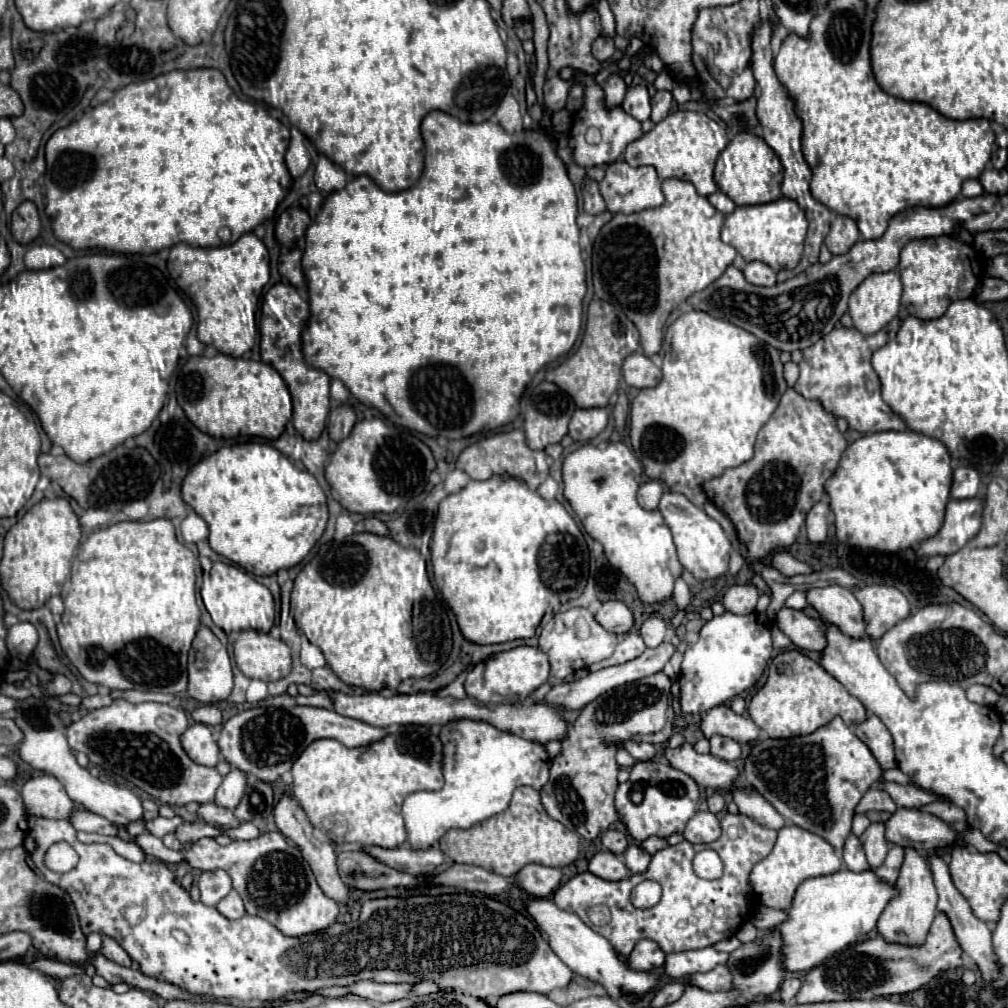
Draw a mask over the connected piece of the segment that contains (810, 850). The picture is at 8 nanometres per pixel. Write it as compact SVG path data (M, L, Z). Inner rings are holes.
M788 825L786 829L778 831L778 841L772 853L754 867L754 873L750 873L750 883L754 885L754 893L758 893L762 905L786 911L790 909L794 893L804 879L830 875L838 869L842 869L842 857L824 837L810 833L802 827Z

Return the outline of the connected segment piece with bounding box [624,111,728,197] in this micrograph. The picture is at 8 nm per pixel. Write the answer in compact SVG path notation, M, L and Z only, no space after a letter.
M676 111L662 119L658 125L654 125L650 133L632 141L624 151L624 159L632 167L652 165L658 171L660 179L668 177L686 179L694 183L700 195L708 197L718 191L714 183L714 163L718 159L718 153L726 147L726 143L728 143L726 129L712 121L708 115L696 111Z

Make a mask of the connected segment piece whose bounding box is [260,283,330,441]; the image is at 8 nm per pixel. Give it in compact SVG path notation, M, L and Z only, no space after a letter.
M278 283L270 287L270 291L264 297L262 303L262 321L260 321L260 353L262 361L278 369L282 373L282 379L286 381L290 395L292 395L292 405L294 405L294 415L292 415L292 425L296 431L306 439L306 441L316 441L320 433L326 427L326 417L330 411L330 377L314 367L308 367L302 355L302 329L306 327L308 321L308 303L298 295L296 287L288 283Z

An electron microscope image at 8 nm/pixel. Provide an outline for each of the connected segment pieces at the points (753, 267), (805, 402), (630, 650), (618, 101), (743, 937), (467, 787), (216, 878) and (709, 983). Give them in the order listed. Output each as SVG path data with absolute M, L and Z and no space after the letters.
M750 261L744 265L742 269L744 277L748 283L752 285L766 285L766 287L772 287L776 283L776 273L762 261Z
M788 387L780 399L778 409L772 413L770 421L758 433L756 455L744 465L726 469L720 477L702 483L702 489L708 501L712 501L718 509L722 509L728 515L740 541L744 541L748 547L748 557L762 559L764 555L776 549L786 549L796 541L800 527L806 519L806 513L826 493L824 483L832 477L838 459L846 447L848 443L836 425L836 417L830 411L826 411L822 403L814 399L806 399L796 389Z
M626 633L624 637L620 637L620 641L618 641L618 645L616 645L616 649L612 653L612 657L608 657L608 659L604 659L600 663L594 663L590 667L590 671L598 671L602 667L626 663L626 661L642 655L644 649L646 649L646 645L644 645L644 641L642 641L642 637L638 633Z
M610 75L606 79L606 83L602 85L602 89L606 93L606 109L614 109L614 107L622 105L622 101L626 97L626 85L620 75Z
M746 921L746 925L742 925L742 929L736 933L736 937L738 937L742 943L750 943L750 941L754 941L754 939L758 937L758 929L756 929L750 921Z
M452 721L440 731L446 745L444 787L440 791L418 791L404 799L402 815L408 831L408 843L414 849L426 849L438 843L448 829L470 829L472 825L486 821L502 813L512 799L512 793L520 785L542 789L550 773L550 757L544 745L528 741L510 733L502 733L484 721Z
M222 869L200 873L196 883L200 889L200 901L204 905L212 905L212 907L218 905L218 901L224 899L232 889L232 881L230 881L228 873Z
M718 965L718 969L712 969L708 973L694 973L690 975L690 985L706 991L730 989L730 971L726 969L726 965Z

